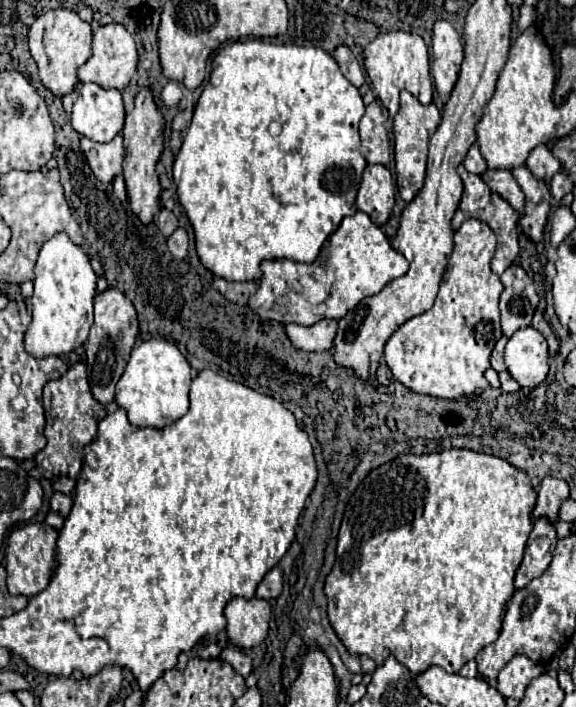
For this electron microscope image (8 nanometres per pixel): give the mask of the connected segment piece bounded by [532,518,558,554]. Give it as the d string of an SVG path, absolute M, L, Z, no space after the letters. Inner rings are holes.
M538 518L536 520L534 530L532 530L532 536L546 536L552 542L552 546L550 546L550 554L552 554L558 538L556 538L556 528L554 528L554 524L548 518Z

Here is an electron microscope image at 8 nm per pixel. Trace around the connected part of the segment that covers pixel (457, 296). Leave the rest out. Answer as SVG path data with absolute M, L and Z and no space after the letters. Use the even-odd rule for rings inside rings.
M470 218L466 220L454 234L454 252L450 256L446 274L440 282L440 292L436 296L434 306L410 320L406 320L386 342L384 358L394 378L402 382L406 388L436 396L456 400L462 396L470 396L474 392L486 390L490 384L484 378L484 372L490 368L490 352L494 344L502 338L500 328L500 312L498 312L498 296L504 290L500 276L490 270L490 260L496 248L496 234L482 220Z

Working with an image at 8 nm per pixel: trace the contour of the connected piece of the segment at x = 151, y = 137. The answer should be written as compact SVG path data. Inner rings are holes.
M142 86L136 94L134 108L126 116L124 124L124 144L126 144L126 156L124 156L124 180L128 188L130 208L140 218L140 222L148 224L152 222L154 214L158 212L158 200L160 200L160 182L156 174L156 162L164 148L164 116L160 108L154 102L154 94L148 86Z

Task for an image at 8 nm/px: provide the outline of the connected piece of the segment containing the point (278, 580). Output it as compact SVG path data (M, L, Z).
M274 566L260 582L256 596L264 598L264 600L272 600L272 598L278 598L280 592L282 592L282 570L278 566Z

